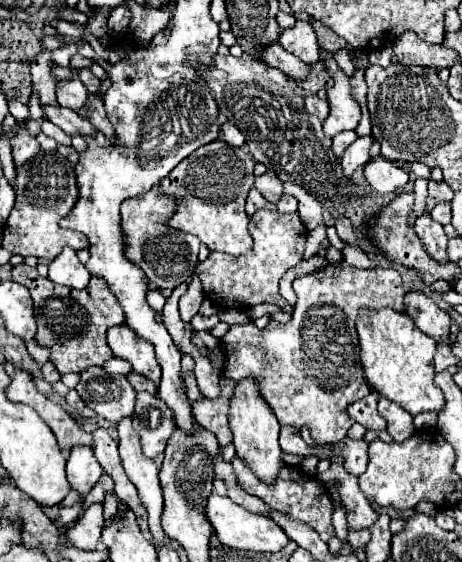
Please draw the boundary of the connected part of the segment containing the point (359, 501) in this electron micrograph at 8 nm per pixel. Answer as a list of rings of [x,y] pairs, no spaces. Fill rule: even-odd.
[[[340,464],[340,466],[332,466],[324,474],[318,474],[318,480],[328,486],[328,482],[332,482],[334,476],[340,480],[340,498],[342,498],[342,504],[346,506],[346,510],[348,510],[350,528],[372,526],[378,520],[378,514],[372,510],[370,502],[362,494],[362,490],[358,486],[358,478],[348,474]]]

